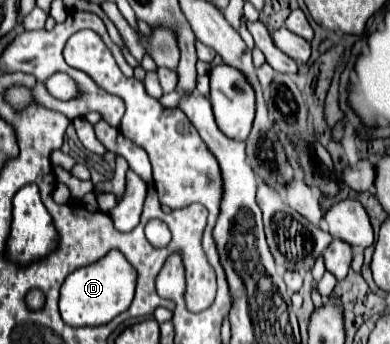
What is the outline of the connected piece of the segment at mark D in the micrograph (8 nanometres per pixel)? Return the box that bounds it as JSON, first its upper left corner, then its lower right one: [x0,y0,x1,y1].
[59,251,137,327]

